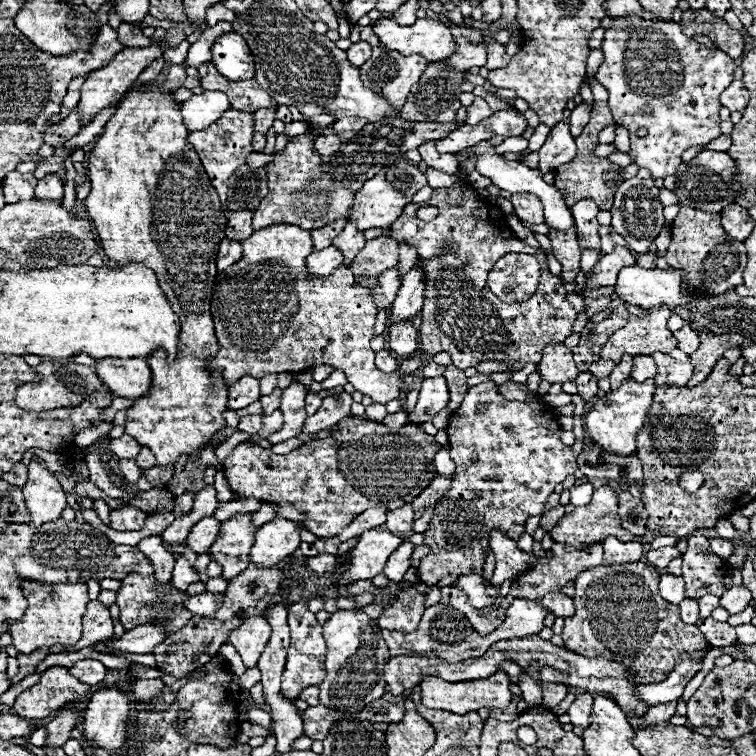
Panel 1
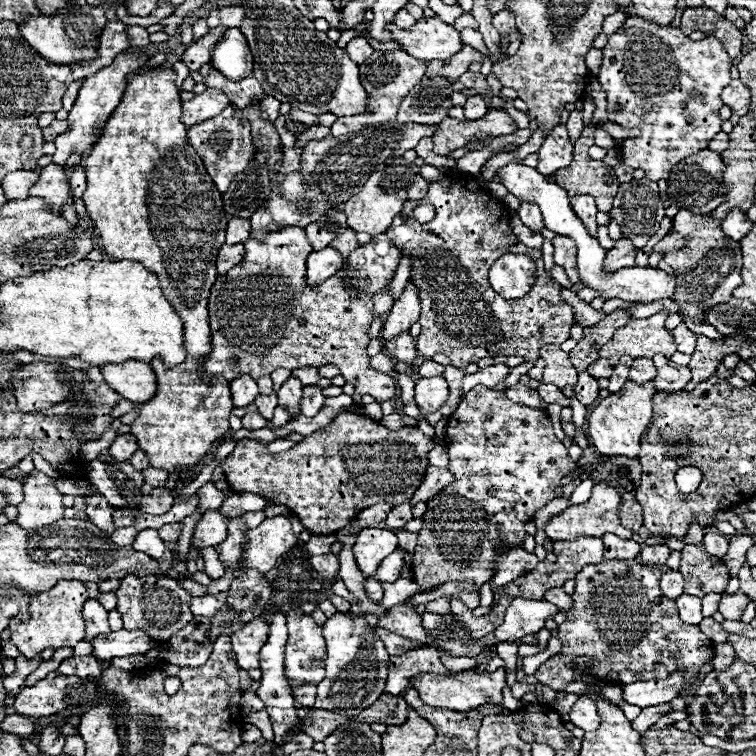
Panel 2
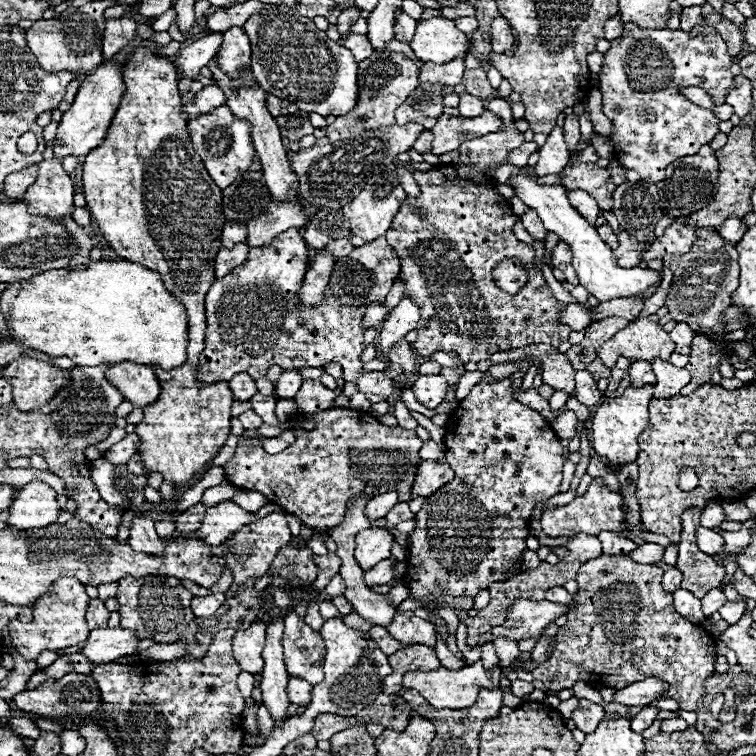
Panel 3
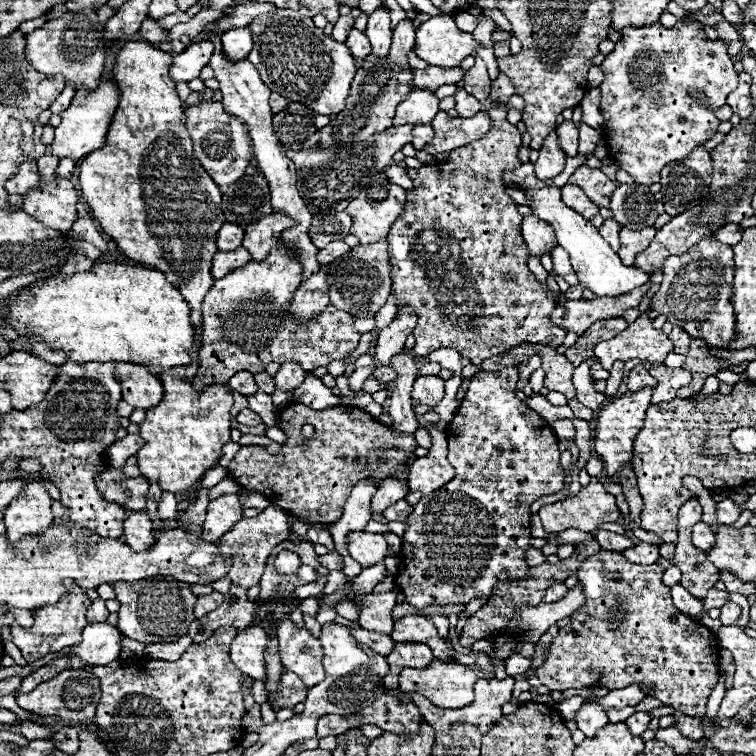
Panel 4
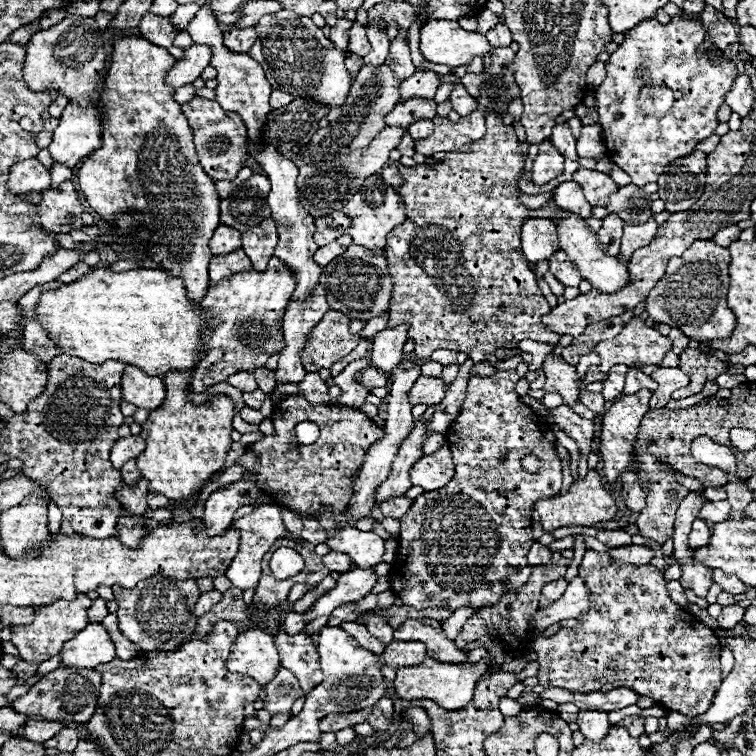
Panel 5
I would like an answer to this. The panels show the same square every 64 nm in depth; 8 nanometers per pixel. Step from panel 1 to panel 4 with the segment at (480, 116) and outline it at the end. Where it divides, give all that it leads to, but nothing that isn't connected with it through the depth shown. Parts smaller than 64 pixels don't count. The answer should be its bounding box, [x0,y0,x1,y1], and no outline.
[454,88,480,116]

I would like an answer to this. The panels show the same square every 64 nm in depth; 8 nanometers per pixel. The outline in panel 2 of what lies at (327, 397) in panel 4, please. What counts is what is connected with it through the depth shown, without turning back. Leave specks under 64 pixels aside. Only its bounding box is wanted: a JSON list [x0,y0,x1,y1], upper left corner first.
[302,386,326,416]

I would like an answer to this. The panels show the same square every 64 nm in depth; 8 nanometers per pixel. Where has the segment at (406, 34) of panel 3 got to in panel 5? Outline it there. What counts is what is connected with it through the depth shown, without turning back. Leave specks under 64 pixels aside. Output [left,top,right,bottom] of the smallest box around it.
[386,34,416,78]

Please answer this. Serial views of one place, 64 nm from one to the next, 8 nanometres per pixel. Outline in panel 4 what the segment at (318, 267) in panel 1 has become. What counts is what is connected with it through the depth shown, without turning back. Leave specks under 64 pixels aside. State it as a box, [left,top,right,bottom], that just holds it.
[290,266,328,320]

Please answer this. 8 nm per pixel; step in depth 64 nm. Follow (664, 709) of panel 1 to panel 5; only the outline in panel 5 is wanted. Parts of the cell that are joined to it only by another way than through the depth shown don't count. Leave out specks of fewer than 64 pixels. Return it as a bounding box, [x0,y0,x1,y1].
[620,716,644,738]

